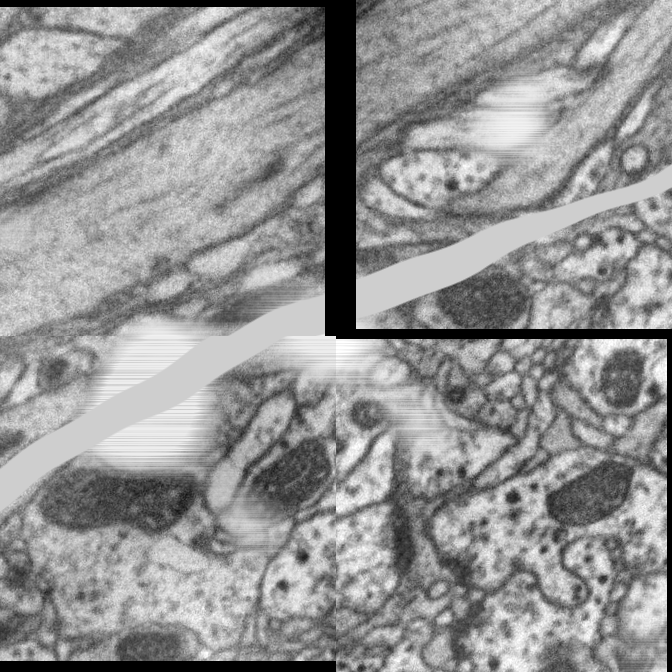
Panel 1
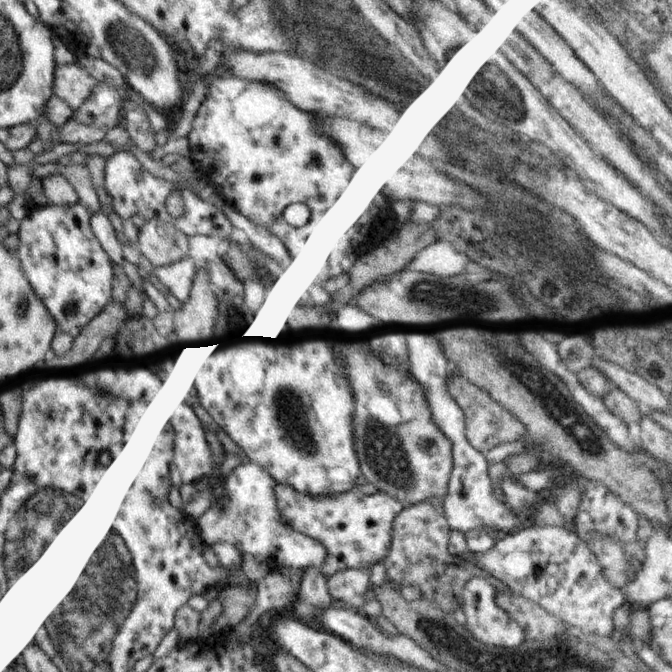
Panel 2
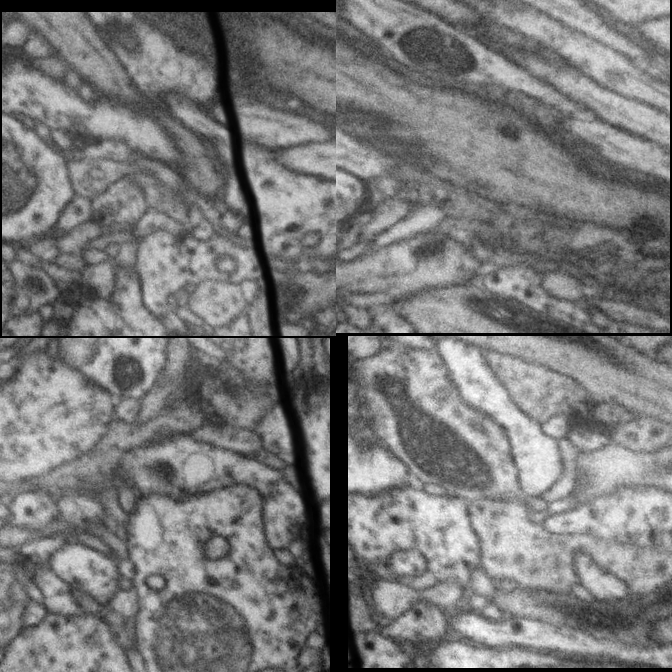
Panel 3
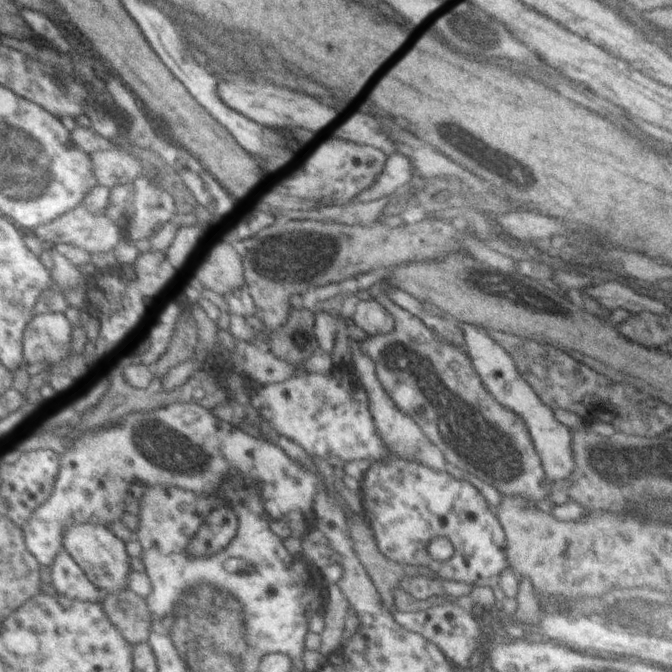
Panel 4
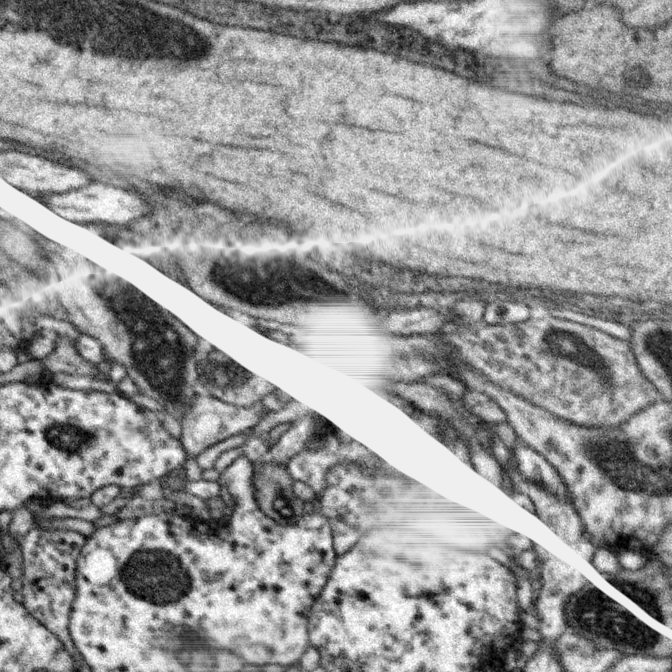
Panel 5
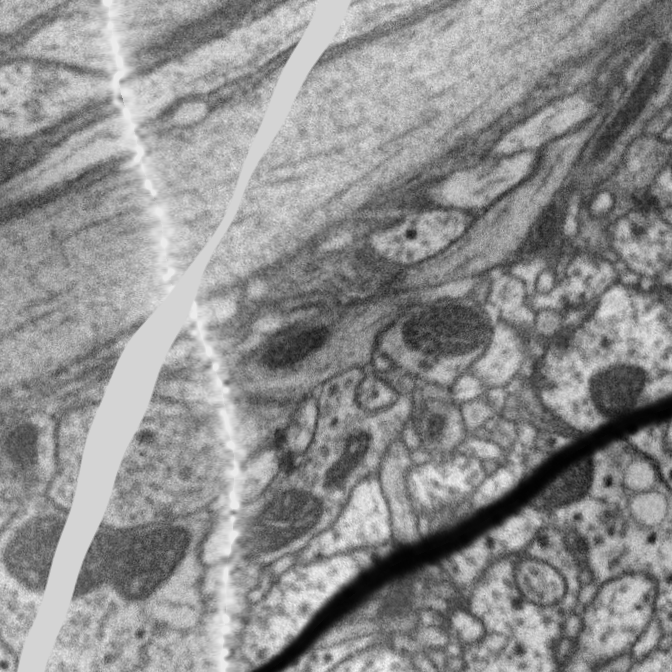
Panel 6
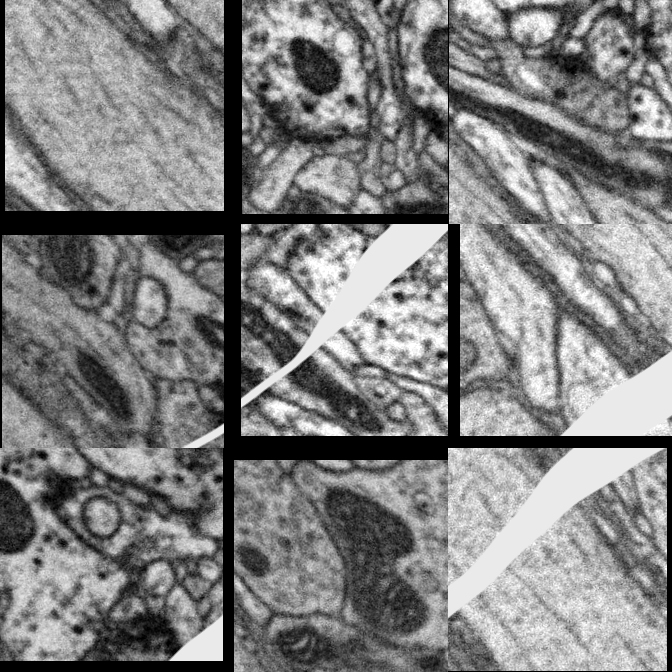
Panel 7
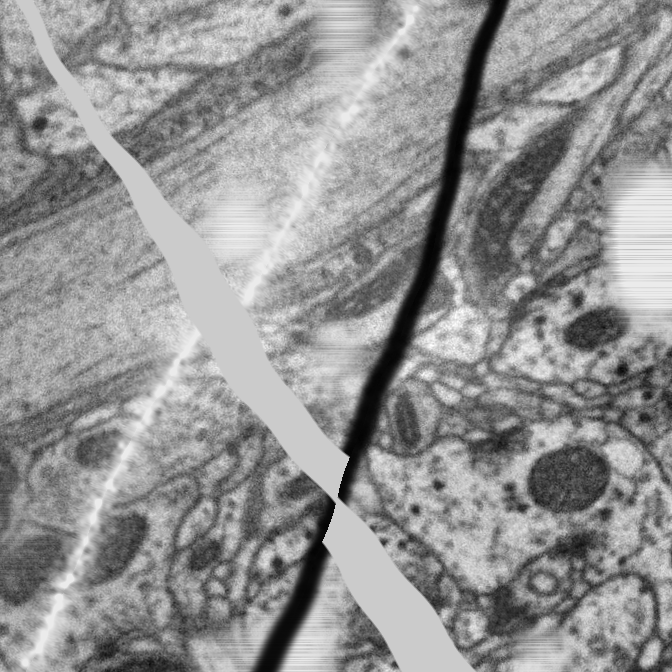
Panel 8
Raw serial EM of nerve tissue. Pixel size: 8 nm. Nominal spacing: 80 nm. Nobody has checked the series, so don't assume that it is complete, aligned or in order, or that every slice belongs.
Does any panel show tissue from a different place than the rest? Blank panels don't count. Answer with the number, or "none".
none

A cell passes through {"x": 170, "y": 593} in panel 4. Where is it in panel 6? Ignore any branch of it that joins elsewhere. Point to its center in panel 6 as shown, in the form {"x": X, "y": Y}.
{"x": 517, "y": 666}

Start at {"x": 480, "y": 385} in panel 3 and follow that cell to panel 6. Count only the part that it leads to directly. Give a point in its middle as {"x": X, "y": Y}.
{"x": 251, "y": 482}

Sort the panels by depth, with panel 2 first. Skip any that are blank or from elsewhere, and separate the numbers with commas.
2, 3, 4, 1, 6, 7, 8, 5

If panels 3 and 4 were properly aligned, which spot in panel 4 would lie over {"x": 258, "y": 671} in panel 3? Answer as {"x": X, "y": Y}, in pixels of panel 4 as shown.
{"x": 267, "y": 654}

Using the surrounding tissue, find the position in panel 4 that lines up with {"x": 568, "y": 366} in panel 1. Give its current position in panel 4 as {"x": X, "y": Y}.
{"x": 184, "y": 314}

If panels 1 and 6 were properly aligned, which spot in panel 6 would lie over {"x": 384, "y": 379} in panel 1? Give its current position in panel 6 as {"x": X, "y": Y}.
{"x": 365, "y": 398}

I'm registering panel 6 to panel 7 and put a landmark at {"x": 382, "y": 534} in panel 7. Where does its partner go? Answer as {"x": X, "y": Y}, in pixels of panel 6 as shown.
{"x": 134, "y": 579}

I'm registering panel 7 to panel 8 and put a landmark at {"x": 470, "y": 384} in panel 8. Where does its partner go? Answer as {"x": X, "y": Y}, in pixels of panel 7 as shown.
{"x": 386, "y": 160}

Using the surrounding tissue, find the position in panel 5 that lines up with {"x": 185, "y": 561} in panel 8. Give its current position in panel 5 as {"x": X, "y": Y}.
{"x": 549, "y": 488}

